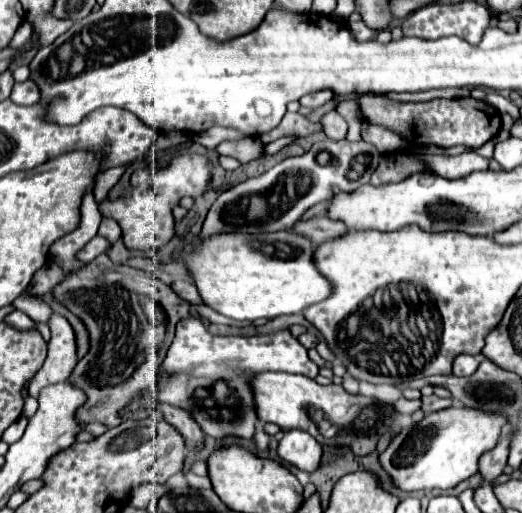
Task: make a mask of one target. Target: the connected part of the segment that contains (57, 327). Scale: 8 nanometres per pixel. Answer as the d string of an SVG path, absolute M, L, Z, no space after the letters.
M53 314L49 320L49 328L51 328L51 340L49 340L47 360L41 366L41 370L35 374L35 380L29 386L29 396L33 398L37 398L45 386L53 384L51 378L67 378L77 360L75 336L69 322L63 316Z

